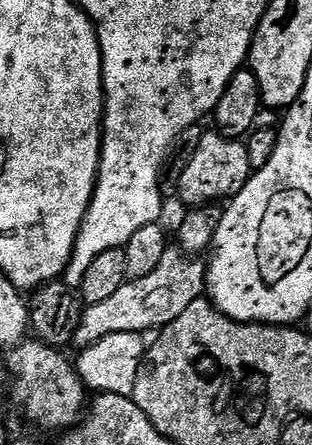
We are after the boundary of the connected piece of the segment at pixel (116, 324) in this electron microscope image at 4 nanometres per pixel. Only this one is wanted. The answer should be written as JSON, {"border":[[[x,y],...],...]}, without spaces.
{"border":[[[169,247],[166,255],[162,255],[162,263],[158,263],[158,268],[150,271],[150,275],[137,281],[125,281],[122,287],[118,287],[118,291],[114,291],[114,295],[110,295],[110,299],[89,305],[79,314],[74,334],[75,344],[85,347],[119,332],[144,335],[147,329],[159,331],[174,323],[174,319],[178,319],[178,315],[182,315],[190,303],[201,300],[205,289],[205,262],[182,252],[179,247]]]}

